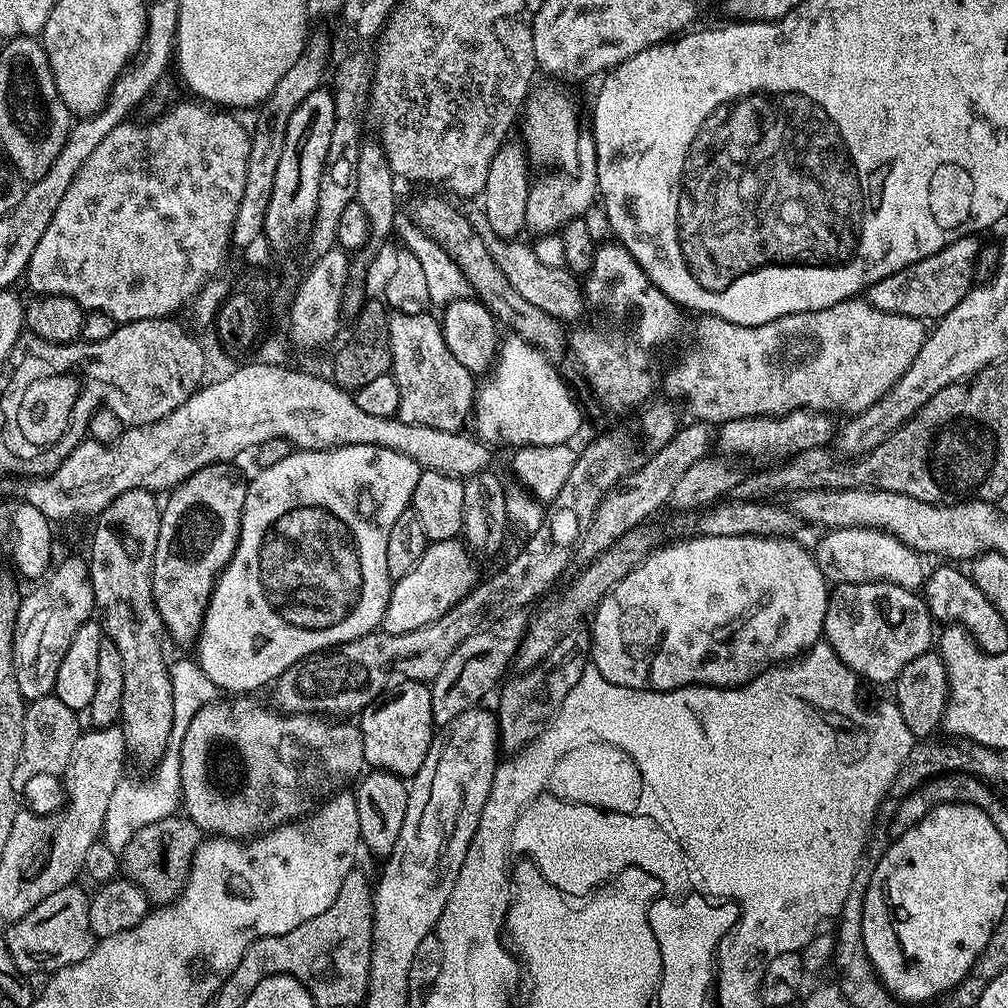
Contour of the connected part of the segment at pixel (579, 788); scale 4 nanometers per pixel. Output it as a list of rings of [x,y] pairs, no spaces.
[[[583,744],[558,758],[558,766],[550,774],[547,787],[559,800],[602,808],[606,812],[635,813],[640,795],[645,795],[646,785],[640,777],[638,766],[629,753],[613,744]]]

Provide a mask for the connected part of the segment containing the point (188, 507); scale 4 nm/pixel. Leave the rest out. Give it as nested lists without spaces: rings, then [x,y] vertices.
[[[228,462],[208,464],[177,484],[167,493],[168,501],[163,501],[158,526],[158,546],[154,546],[152,597],[164,623],[167,639],[171,643],[173,640],[176,644],[195,645],[200,622],[208,608],[208,600],[212,597],[216,579],[228,565],[236,549],[248,486],[245,477],[240,477],[232,467]]]

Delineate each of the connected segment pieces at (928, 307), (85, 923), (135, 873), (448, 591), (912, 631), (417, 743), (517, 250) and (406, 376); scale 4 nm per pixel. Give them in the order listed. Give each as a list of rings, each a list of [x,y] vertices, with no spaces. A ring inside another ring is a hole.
[[[975,235],[963,236],[950,242],[942,250],[930,254],[930,258],[922,258],[901,272],[890,274],[878,282],[868,285],[866,299],[878,310],[886,310],[890,314],[902,314],[915,320],[935,322],[941,320],[962,298],[966,298],[970,287],[970,273],[979,255],[982,244]]]
[[[73,882],[62,890],[54,890],[50,898],[42,898],[30,914],[21,920],[13,920],[7,925],[8,949],[10,958],[21,972],[54,973],[66,966],[74,966],[92,952],[94,937],[90,930],[90,899],[89,893]]]
[[[187,815],[167,816],[150,826],[142,826],[122,853],[122,872],[133,884],[137,884],[148,896],[153,905],[171,904],[180,891],[192,869],[192,859],[200,844],[202,833]]]
[[[459,539],[437,540],[429,543],[427,550],[422,554],[418,566],[406,574],[406,578],[395,581],[390,594],[390,602],[386,606],[383,631],[390,634],[410,634],[410,630],[418,630],[435,620],[441,620],[446,610],[453,608],[466,593],[472,591],[478,583],[476,568],[472,565],[473,553]]]
[[[870,580],[866,584],[837,584],[828,593],[827,604],[825,606],[825,614],[823,617],[823,639],[832,647],[834,654],[838,654],[838,658],[842,658],[842,662],[850,671],[856,673],[861,681],[869,680],[872,684],[888,684],[891,685],[896,679],[896,675],[909,664],[914,658],[918,658],[924,652],[929,651],[934,644],[934,632],[932,636],[932,627],[934,621],[928,613],[928,607],[925,606],[923,599],[913,589],[903,588],[897,584],[887,584],[884,580]]]
[[[401,680],[399,684],[384,691],[375,702],[364,707],[364,711],[358,716],[358,727],[362,738],[365,765],[382,772],[392,772],[401,778],[415,776],[417,770],[422,766],[422,762],[426,762],[426,754],[434,739],[431,697],[431,687],[425,681]]]
[[[492,238],[487,241],[490,254],[506,276],[506,282],[530,302],[530,306],[538,306],[538,310],[546,310],[554,319],[561,322],[576,320],[583,312],[586,312],[586,301],[577,277],[569,272],[567,268],[555,268],[554,266],[545,266],[543,262],[538,262],[538,258],[526,243],[519,244],[519,239],[497,239]]]
[[[393,311],[388,318],[392,351],[390,375],[398,382],[396,416],[402,422],[459,432],[465,427],[464,423],[476,404],[478,384],[474,373],[466,370],[466,366],[462,366],[462,362],[450,354],[450,346],[446,346],[439,319],[428,315],[427,311]]]

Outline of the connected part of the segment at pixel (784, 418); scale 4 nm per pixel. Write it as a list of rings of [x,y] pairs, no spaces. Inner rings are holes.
[[[797,408],[796,411],[787,412],[781,416],[747,416],[728,420],[715,429],[714,448],[717,453],[728,458],[737,458],[736,456],[787,458],[802,450],[824,448],[827,440],[829,443],[834,436],[832,420],[831,415],[813,412],[807,408]]]

